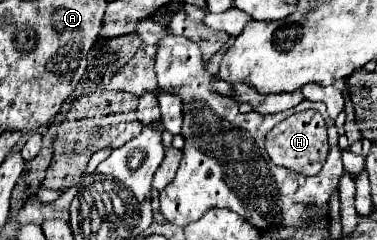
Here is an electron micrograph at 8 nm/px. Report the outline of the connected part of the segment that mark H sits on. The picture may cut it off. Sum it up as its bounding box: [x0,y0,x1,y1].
[266,111,328,175]

